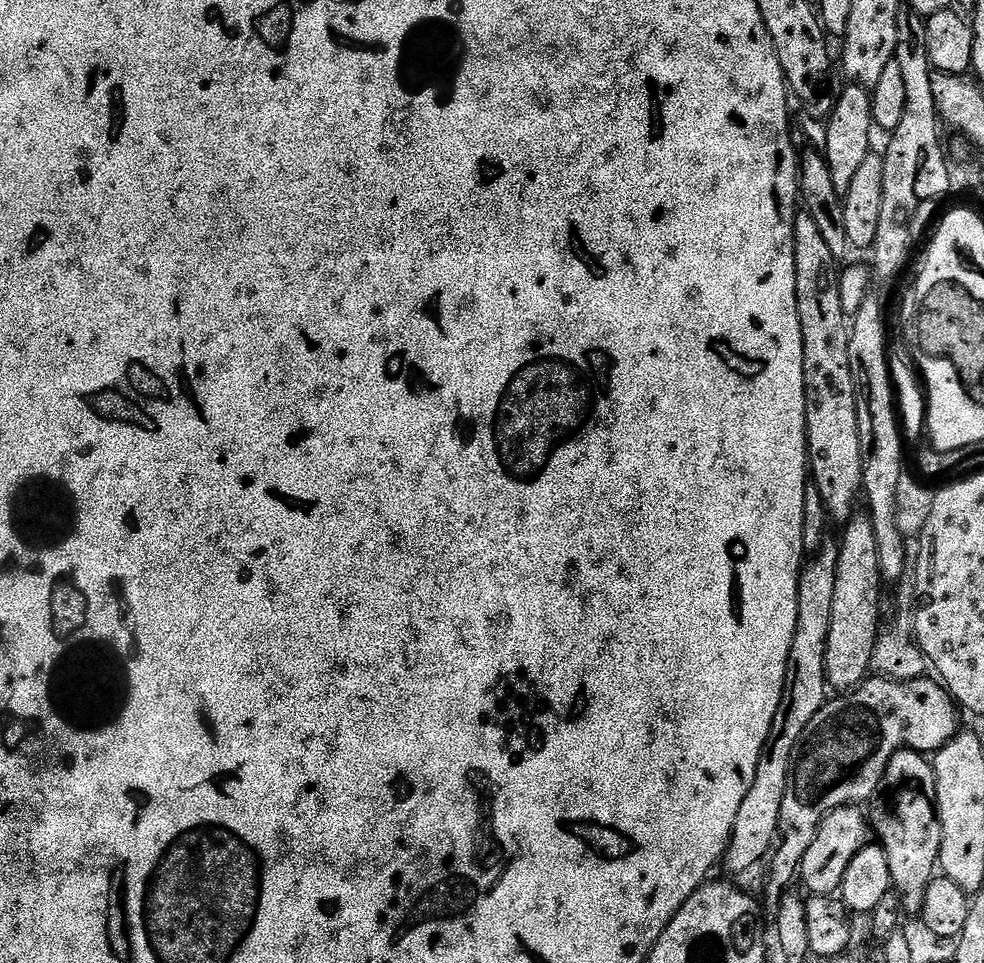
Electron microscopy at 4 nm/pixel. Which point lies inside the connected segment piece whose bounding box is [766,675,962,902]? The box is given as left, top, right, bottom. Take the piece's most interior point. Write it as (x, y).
(831, 768)

